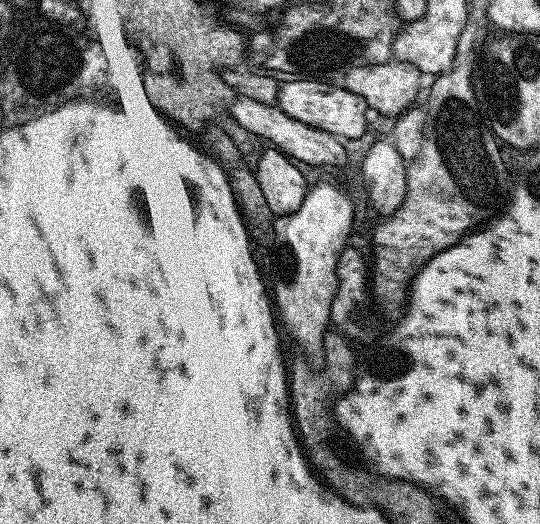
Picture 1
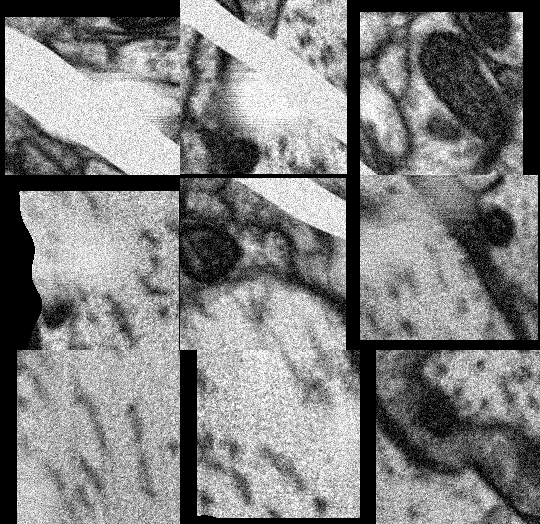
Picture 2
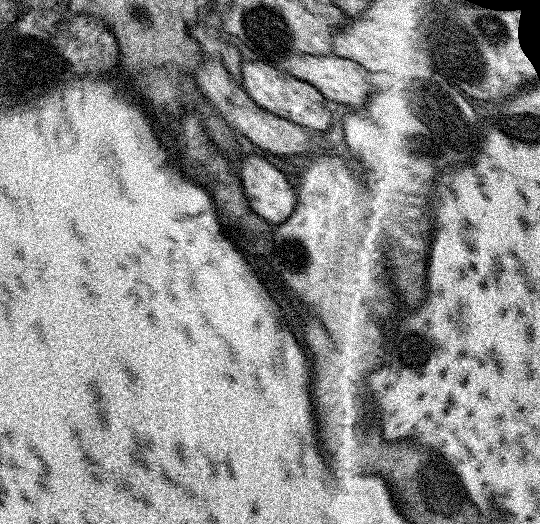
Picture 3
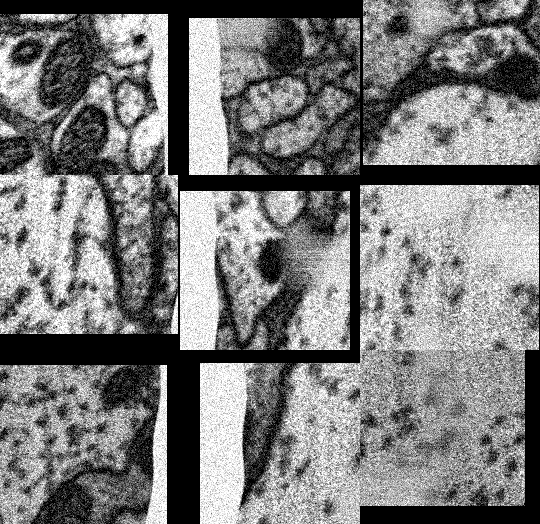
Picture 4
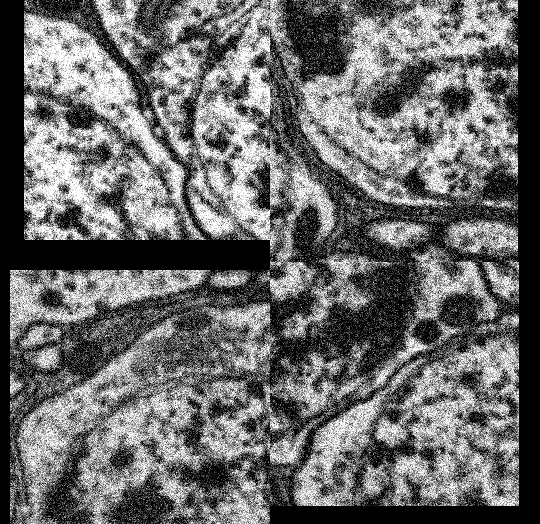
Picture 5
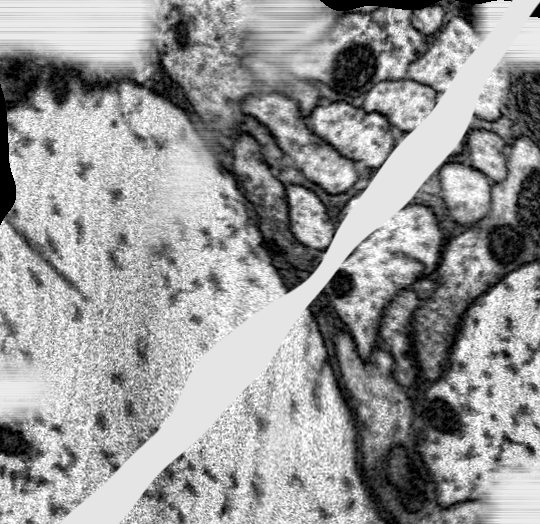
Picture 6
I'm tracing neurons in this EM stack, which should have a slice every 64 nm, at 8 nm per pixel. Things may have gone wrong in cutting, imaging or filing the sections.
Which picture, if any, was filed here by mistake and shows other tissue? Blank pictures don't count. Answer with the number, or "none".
5

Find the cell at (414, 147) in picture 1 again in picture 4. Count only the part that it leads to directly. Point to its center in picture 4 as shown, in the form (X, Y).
(131, 100)

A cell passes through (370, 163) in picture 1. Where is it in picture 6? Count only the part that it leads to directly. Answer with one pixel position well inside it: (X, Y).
(467, 190)

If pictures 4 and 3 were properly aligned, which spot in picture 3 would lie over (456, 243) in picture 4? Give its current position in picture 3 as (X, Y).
(82, 243)

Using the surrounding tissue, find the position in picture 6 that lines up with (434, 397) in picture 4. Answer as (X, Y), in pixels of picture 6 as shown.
(126, 415)

